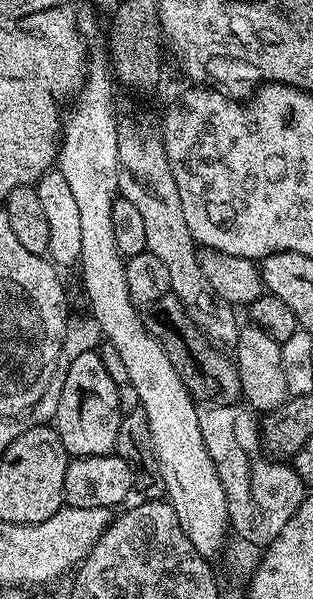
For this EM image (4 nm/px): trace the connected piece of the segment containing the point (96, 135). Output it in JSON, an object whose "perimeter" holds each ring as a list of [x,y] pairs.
{"perimeter":[[[92,67],[78,89],[79,105],[72,112],[70,109],[63,121],[57,161],[57,170],[65,174],[65,182],[69,182],[81,214],[81,254],[77,260],[83,263],[83,292],[91,307],[90,319],[98,324],[106,343],[112,344],[117,354],[121,354],[127,383],[137,390],[139,407],[149,418],[153,454],[165,482],[165,499],[173,506],[177,522],[181,522],[181,530],[185,530],[185,538],[189,538],[197,554],[212,558],[224,551],[223,539],[227,532],[229,536],[227,499],[217,478],[217,468],[203,445],[197,401],[181,382],[177,370],[173,370],[173,362],[169,362],[165,350],[161,350],[153,334],[145,330],[140,309],[129,298],[125,258],[117,250],[113,238],[113,202],[120,195],[121,171],[117,150],[116,85],[112,73],[103,68]]]}

